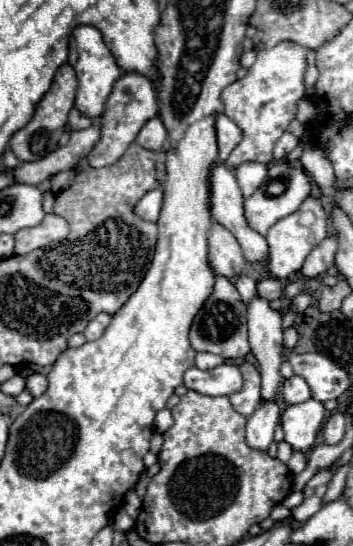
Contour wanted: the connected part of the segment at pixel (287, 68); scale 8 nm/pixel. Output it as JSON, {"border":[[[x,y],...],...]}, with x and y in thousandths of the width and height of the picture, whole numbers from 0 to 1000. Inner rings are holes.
{"border":[[[793,77],[765,92],[737,92],[725,99],[725,114],[703,125],[703,136],[629,165],[623,179],[635,190],[635,209],[686,238],[686,260],[635,297],[652,311],[708,293],[742,300],[771,297],[771,271],[782,256],[816,238],[816,227],[839,216],[844,187],[867,176],[861,132],[867,88],[839,77]]]}

